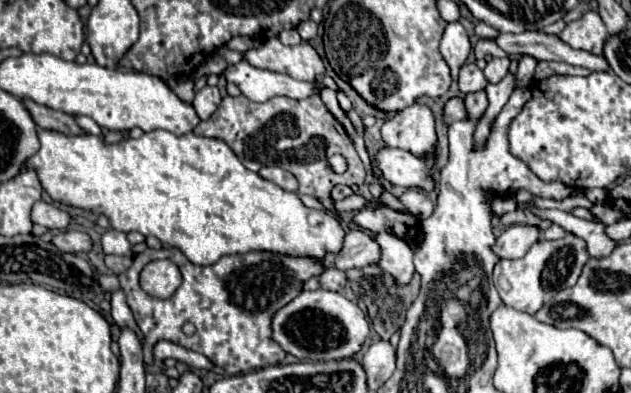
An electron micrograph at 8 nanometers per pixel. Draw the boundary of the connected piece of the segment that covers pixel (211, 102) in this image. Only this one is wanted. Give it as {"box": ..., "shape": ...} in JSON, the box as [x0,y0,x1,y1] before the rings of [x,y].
{"box":[192,86,222,120],"shape":[[[204,86],[200,92],[196,92],[192,106],[194,106],[200,120],[208,120],[216,112],[220,102],[222,102],[222,98],[218,94],[218,88],[216,86]]]}

